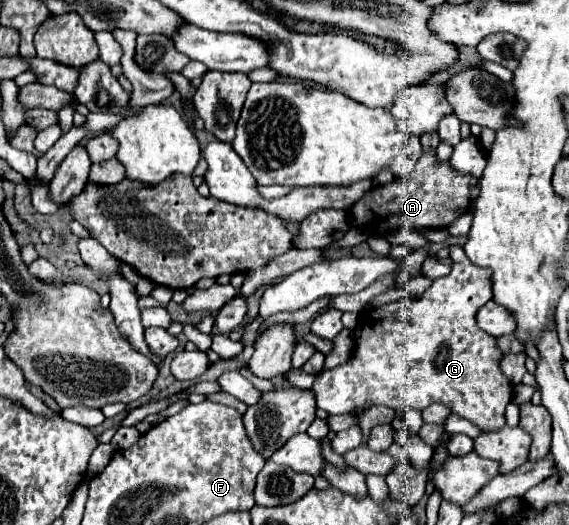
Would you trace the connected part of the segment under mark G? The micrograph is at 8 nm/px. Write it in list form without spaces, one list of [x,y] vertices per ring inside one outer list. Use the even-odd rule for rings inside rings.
[[[449,247],[449,253],[451,253],[451,259],[453,259],[451,273],[447,277],[441,277],[441,279],[433,281],[433,285],[421,297],[405,297],[405,299],[399,299],[395,303],[387,303],[387,305],[381,305],[381,307],[375,307],[375,309],[367,309],[367,311],[363,309],[359,313],[359,321],[357,321],[357,327],[355,327],[355,349],[353,349],[351,357],[343,365],[337,365],[333,369],[323,369],[321,373],[317,373],[317,379],[315,379],[313,387],[311,387],[311,391],[315,395],[317,407],[325,409],[329,415],[343,415],[343,413],[353,413],[353,411],[359,411],[359,409],[365,409],[365,407],[375,407],[375,405],[389,407],[389,409],[395,409],[395,411],[407,411],[407,409],[423,411],[425,407],[429,407],[433,403],[443,403],[443,405],[451,407],[453,413],[457,413],[463,419],[471,421],[473,425],[481,427],[483,433],[489,433],[489,431],[505,427],[505,407],[511,401],[513,385],[511,385],[509,377],[499,367],[499,363],[503,359],[503,353],[497,347],[497,339],[491,337],[489,333],[485,333],[483,329],[479,329],[479,325],[475,321],[477,311],[493,297],[493,291],[491,291],[491,271],[485,269],[485,267],[473,265],[461,247]]]

